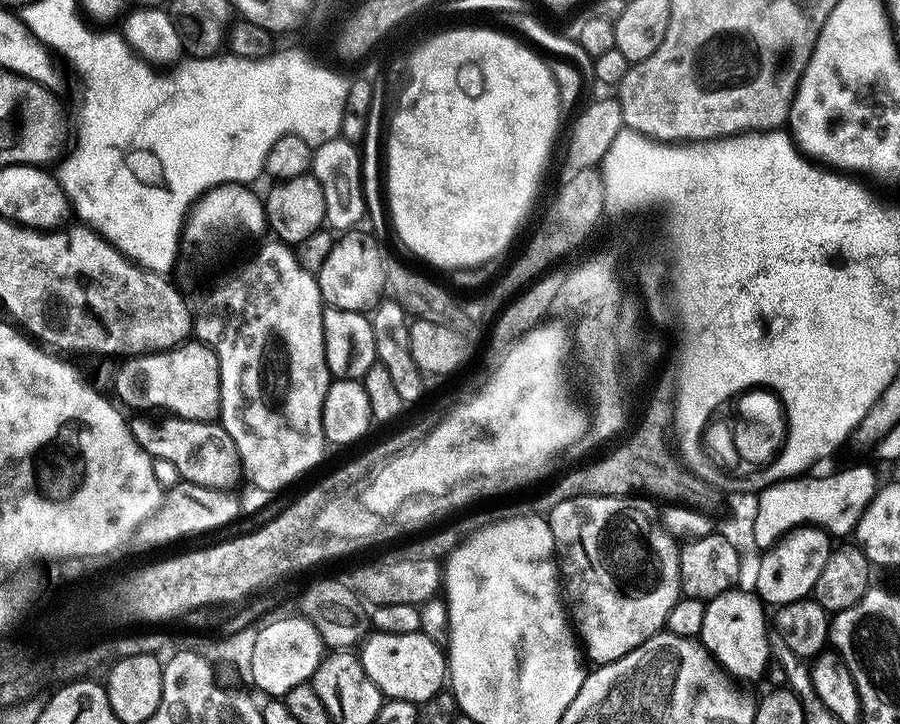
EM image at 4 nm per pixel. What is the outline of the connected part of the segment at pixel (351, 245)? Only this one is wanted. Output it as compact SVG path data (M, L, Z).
M349 230L333 243L326 262L322 262L318 279L320 299L327 307L338 310L354 310L371 313L385 295L386 270L385 253L380 253L380 244L371 236L373 233Z

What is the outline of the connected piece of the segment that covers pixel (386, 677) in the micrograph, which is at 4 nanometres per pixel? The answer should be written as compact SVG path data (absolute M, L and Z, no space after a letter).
M373 631L363 641L358 655L366 674L374 686L378 686L381 697L389 700L405 700L421 706L445 687L448 676L445 649L421 631L414 634L382 634Z

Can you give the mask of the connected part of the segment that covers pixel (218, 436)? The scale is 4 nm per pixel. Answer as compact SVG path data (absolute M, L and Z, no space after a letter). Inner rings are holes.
M168 418L165 424L156 425L148 420L133 419L130 427L134 438L148 451L149 456L161 456L166 458L166 462L174 462L181 481L232 490L242 477L242 463L234 438L230 438L224 425L219 422Z

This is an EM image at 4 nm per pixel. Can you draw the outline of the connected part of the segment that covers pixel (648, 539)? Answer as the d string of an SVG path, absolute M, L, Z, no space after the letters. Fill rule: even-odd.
M575 496L569 500L557 499L557 504L553 506L552 513L547 513L546 519L556 547L555 559L558 561L558 572L562 577L562 596L566 601L566 612L570 617L570 623L582 645L582 652L593 665L599 666L609 664L642 646L651 636L657 636L658 633L665 631L670 610L682 598L680 590L680 548L674 537L664 528L661 523L661 513L657 505L648 498L629 498L626 496Z

